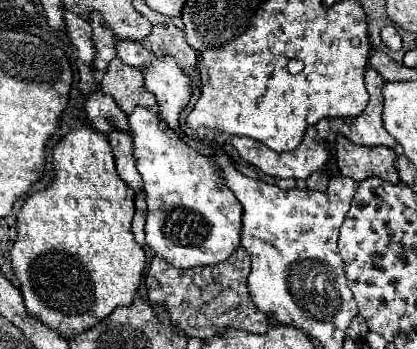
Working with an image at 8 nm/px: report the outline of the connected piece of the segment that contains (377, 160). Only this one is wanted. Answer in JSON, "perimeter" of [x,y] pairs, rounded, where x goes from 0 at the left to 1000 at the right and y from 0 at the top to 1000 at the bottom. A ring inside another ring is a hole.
{"perimeter":[[[808,384],[803,401],[803,447],[808,476],[823,504],[866,521],[885,504],[909,504],[928,521],[952,521],[957,499],[947,481],[947,430],[928,418],[861,418],[847,413],[823,384]]]}

